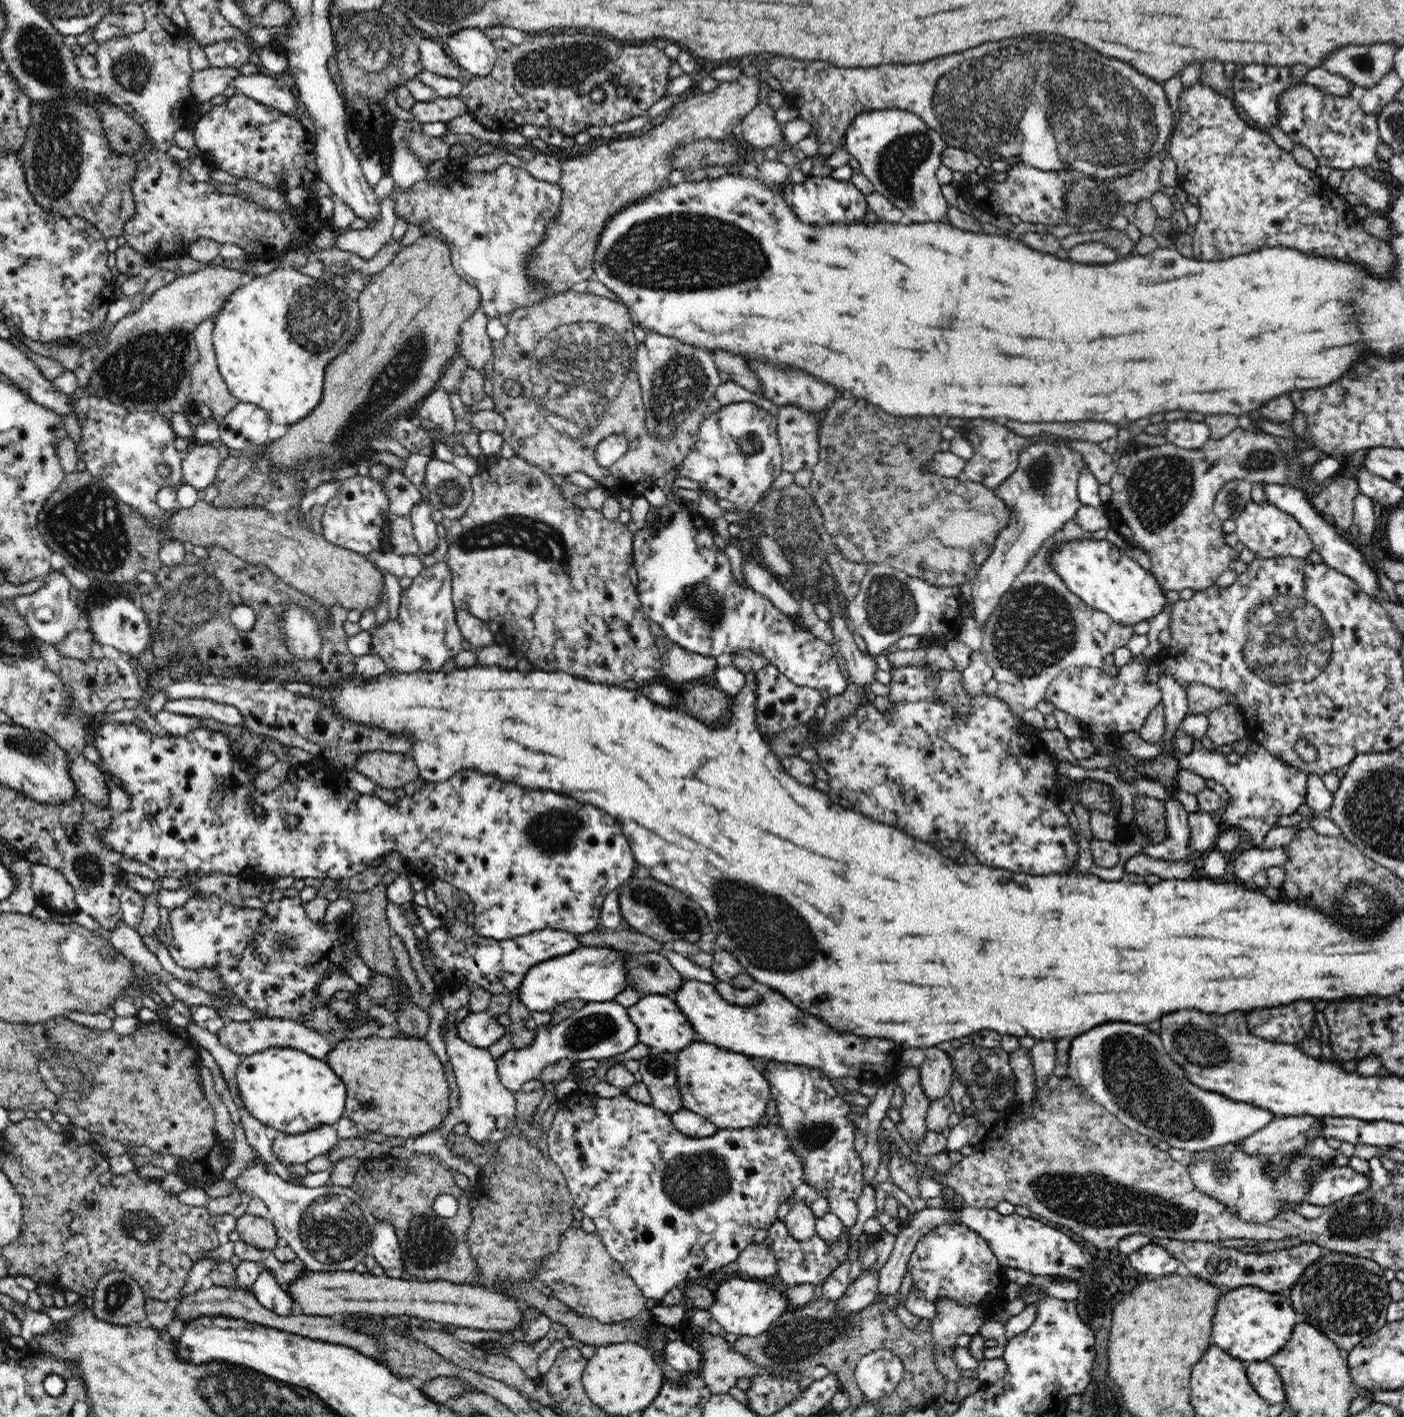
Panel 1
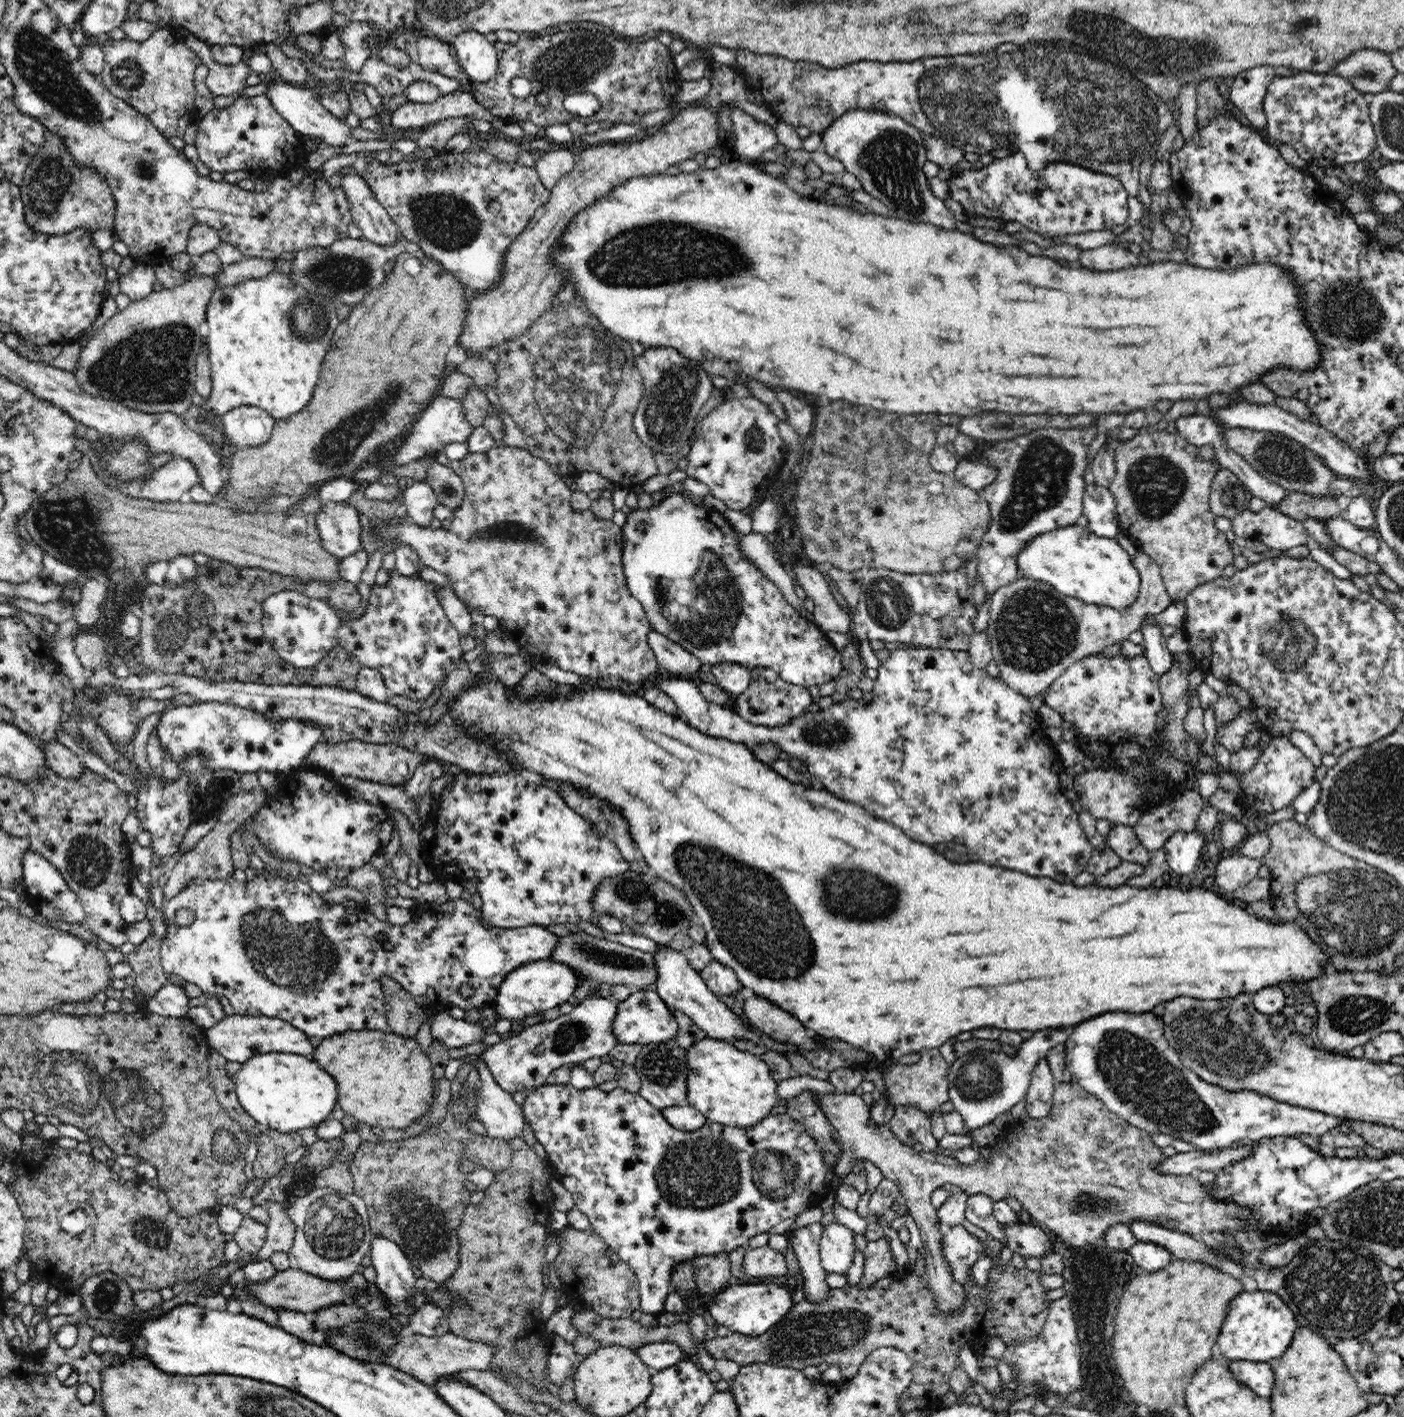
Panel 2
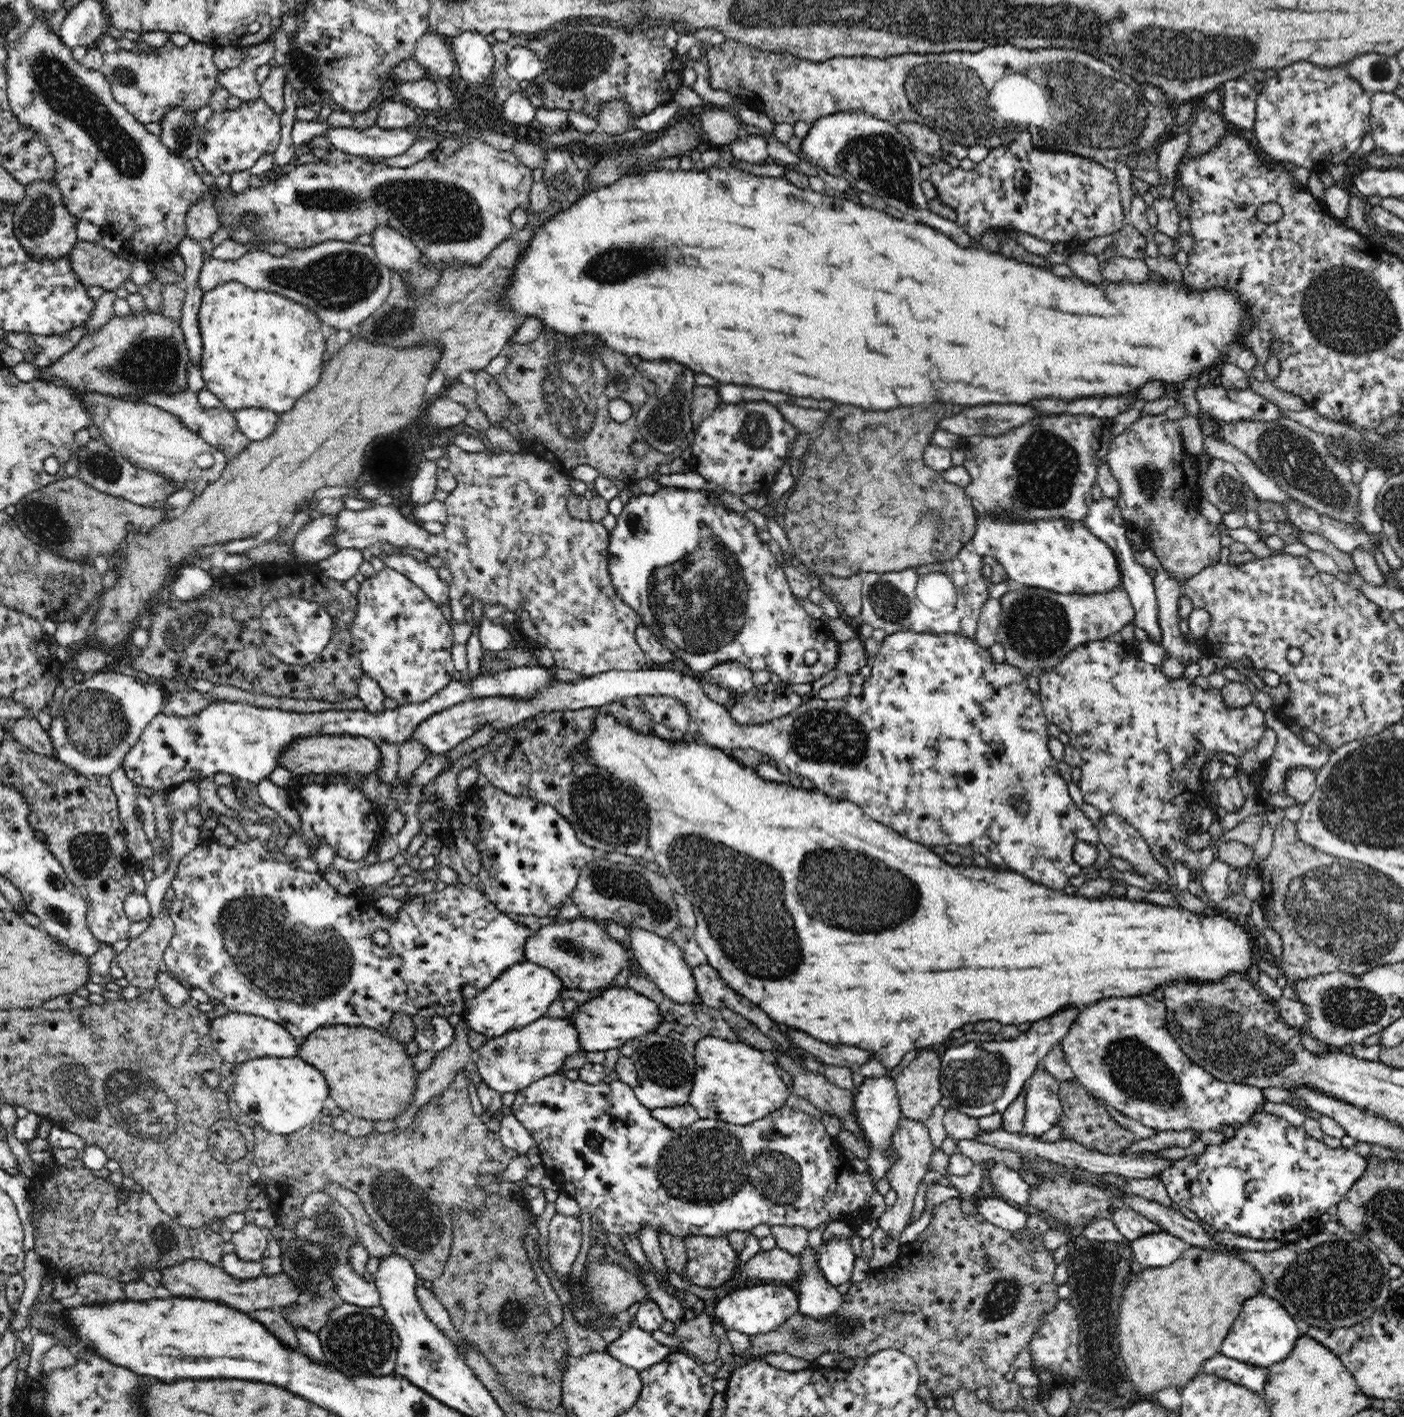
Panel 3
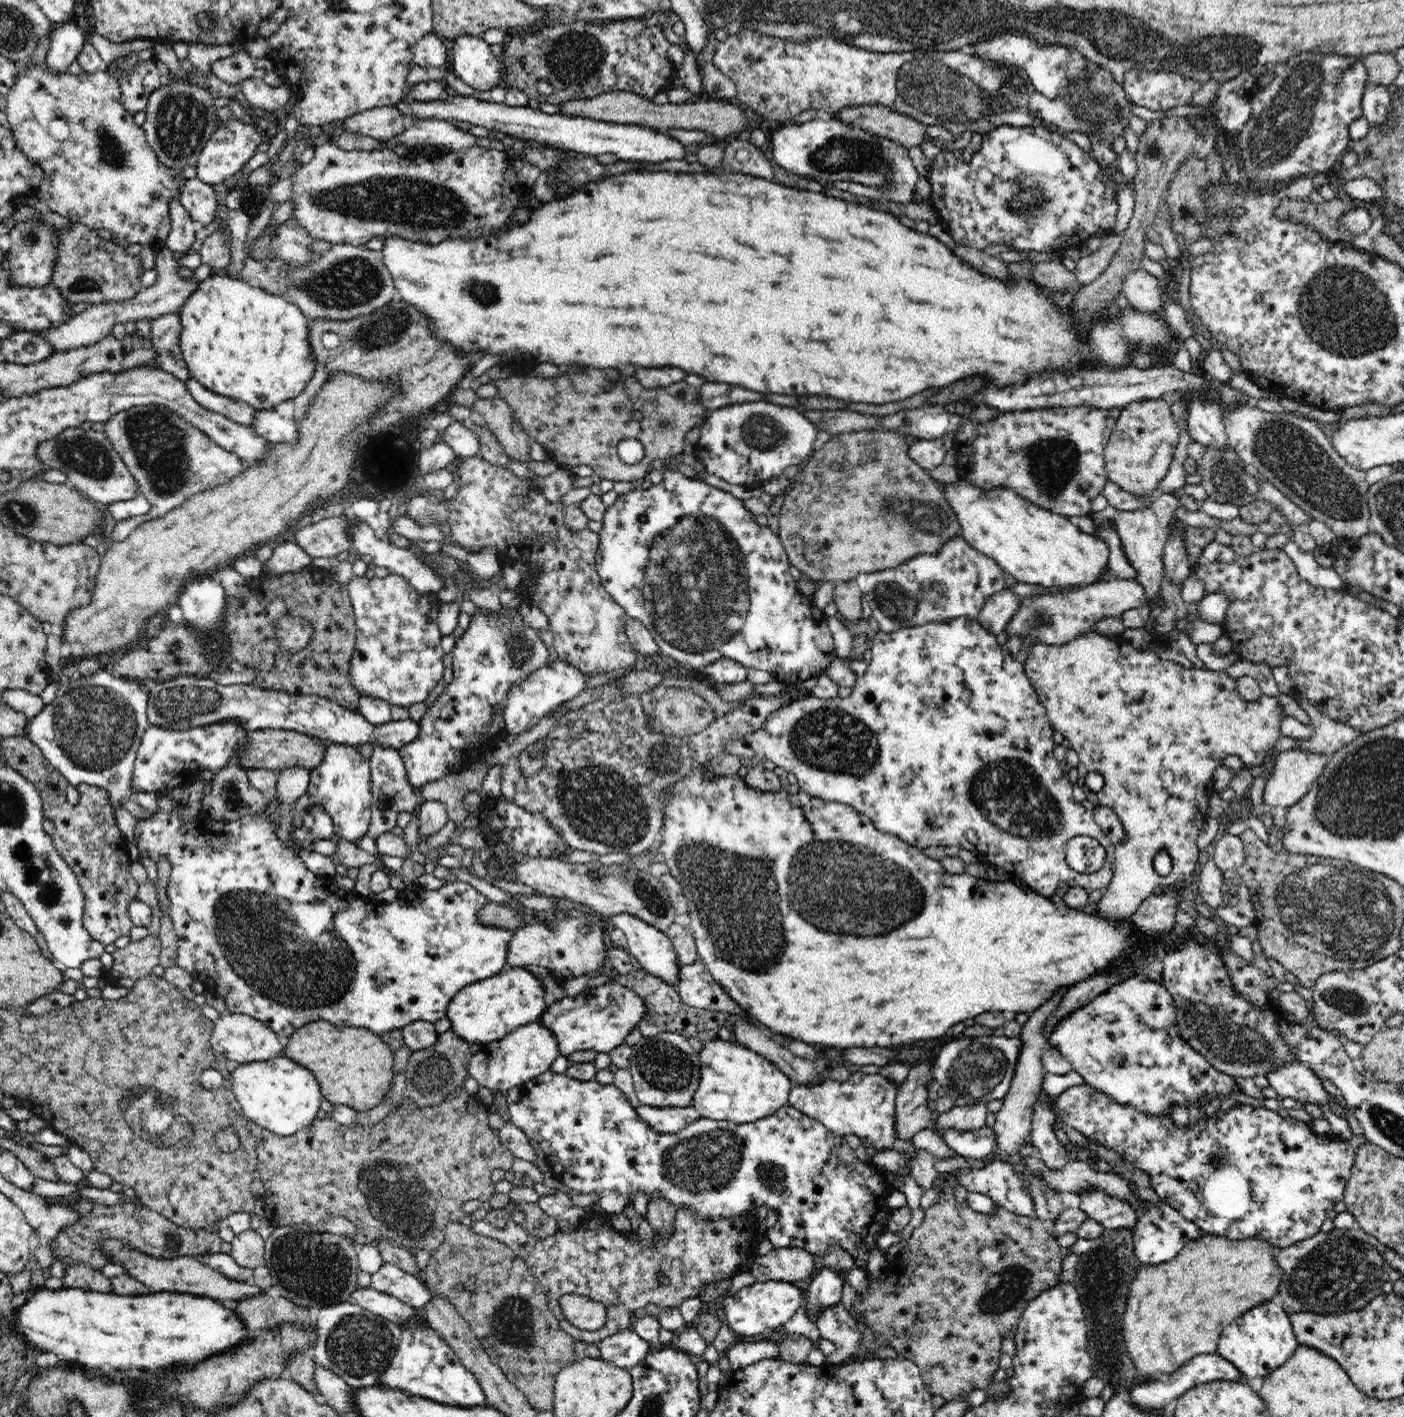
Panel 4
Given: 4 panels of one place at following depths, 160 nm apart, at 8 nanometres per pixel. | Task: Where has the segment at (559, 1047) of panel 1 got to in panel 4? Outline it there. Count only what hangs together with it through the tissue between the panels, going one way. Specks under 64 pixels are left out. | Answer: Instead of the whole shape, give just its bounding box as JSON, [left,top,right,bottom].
[468,1021,559,1092]

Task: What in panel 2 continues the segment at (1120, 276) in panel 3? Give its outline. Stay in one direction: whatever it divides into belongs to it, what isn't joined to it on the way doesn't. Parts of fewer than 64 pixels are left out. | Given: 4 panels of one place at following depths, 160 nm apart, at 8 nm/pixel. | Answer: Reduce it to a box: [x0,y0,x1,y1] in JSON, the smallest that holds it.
[1079,245,1143,272]

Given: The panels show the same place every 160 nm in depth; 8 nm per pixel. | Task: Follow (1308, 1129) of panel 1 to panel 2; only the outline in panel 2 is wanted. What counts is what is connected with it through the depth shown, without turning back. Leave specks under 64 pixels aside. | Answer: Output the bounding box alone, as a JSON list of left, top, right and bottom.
[1158,1141,1256,1175]

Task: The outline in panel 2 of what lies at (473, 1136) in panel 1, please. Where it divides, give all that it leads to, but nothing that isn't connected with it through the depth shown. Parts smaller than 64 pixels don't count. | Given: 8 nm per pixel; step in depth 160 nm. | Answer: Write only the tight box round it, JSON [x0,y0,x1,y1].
[468,1058,525,1142]

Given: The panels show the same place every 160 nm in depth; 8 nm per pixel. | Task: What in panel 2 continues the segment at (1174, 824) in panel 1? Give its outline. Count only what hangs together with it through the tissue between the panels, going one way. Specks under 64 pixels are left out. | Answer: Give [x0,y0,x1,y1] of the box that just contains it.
[1163,832,1207,876]

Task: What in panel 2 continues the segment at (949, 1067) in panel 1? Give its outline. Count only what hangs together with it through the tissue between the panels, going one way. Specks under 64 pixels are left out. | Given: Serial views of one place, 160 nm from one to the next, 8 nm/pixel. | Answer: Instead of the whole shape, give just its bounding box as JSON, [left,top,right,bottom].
[881,1049,950,1113]

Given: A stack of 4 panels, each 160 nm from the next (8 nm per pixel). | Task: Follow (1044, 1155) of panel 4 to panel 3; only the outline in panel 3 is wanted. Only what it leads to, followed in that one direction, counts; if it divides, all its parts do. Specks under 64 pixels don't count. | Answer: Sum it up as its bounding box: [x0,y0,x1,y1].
[1024,1068,1062,1137]

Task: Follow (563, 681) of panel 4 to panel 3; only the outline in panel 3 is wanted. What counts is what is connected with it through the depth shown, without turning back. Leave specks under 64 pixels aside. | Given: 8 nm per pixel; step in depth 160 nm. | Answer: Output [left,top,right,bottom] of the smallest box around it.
[123,663,556,791]

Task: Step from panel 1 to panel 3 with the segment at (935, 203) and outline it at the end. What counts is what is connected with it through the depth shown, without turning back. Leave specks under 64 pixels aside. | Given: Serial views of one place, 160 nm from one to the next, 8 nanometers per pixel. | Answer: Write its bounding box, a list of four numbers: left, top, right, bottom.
[801,111,974,248]

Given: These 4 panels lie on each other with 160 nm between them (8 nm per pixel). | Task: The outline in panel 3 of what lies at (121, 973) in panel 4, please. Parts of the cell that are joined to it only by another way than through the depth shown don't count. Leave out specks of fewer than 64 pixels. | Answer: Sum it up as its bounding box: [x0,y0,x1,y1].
[116,903,174,991]

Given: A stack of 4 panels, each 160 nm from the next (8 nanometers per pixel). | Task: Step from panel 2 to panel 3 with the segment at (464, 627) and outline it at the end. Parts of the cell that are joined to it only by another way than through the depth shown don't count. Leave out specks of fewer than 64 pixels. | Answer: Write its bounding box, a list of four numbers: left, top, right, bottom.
[379,553,450,610]

